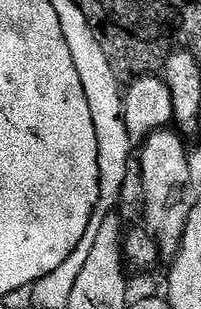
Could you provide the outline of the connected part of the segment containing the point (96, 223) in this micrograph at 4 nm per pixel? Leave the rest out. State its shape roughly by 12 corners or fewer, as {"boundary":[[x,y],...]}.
{"boundary":[[87,18],[69,24],[99,146],[99,202],[87,237],[114,215],[121,176],[123,88]]}

